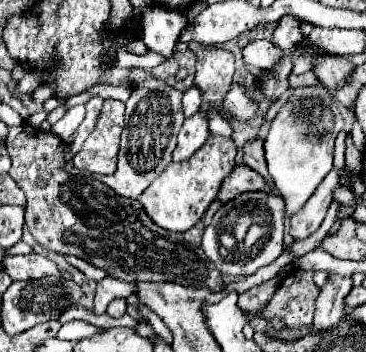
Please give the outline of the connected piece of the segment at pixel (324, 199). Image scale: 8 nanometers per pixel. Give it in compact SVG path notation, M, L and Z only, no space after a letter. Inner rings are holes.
M331 170L313 192L313 196L305 202L305 206L297 214L293 214L293 218L289 220L289 234L293 236L293 240L305 240L321 226L331 204L331 192L339 184L339 176L341 172Z

